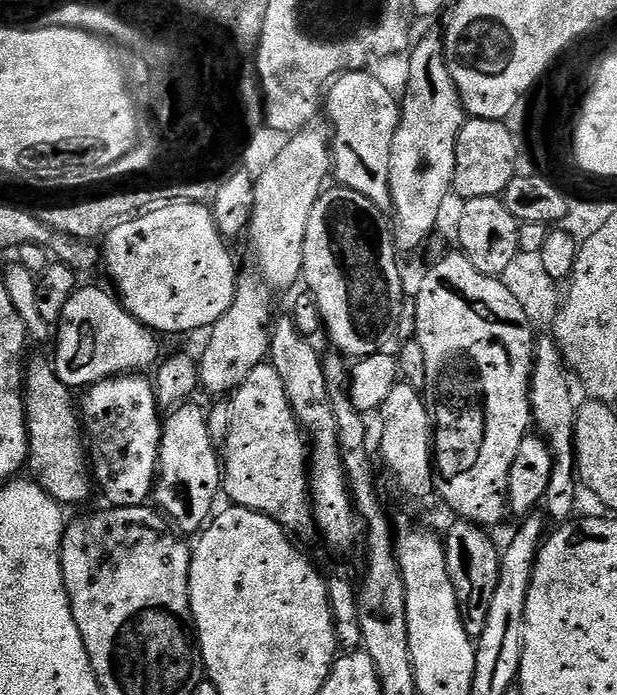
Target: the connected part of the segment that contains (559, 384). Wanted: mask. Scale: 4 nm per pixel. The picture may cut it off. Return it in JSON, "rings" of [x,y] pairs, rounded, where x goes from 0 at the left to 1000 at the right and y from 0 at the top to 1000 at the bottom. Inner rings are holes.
{"rings":[[[896,485],[870,488],[869,511],[864,517],[864,535],[857,570],[861,573],[864,609],[874,613],[874,623],[888,636],[896,652],[891,699],[882,718],[887,741],[901,751],[922,750],[934,737],[937,705],[932,672],[934,590],[937,581],[927,576],[925,545],[917,538],[917,522]]]}

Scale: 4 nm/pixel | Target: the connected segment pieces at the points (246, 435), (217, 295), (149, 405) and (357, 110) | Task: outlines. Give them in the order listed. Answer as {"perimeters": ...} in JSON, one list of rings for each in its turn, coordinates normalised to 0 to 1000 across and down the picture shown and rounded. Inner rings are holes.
{"perimeters":[[[[429,521],[412,527],[381,564],[374,565],[379,590],[379,613],[373,616],[373,630],[366,640],[366,655],[360,662],[360,702],[378,727],[423,737],[447,748],[468,767],[493,771],[509,760],[509,741],[502,718],[502,673],[496,666],[496,627],[489,620],[480,593],[467,571],[465,555],[451,532]]],[[[261,292],[232,308],[216,309],[190,321],[173,335],[175,348],[165,354],[193,430],[220,460],[230,462],[254,481],[342,473],[353,458],[373,446],[382,427],[386,384],[363,353],[365,341],[357,332],[357,324],[350,321],[345,301],[327,292],[287,292]]],[[[233,538],[182,541],[147,554],[143,571],[133,576],[133,609],[146,640],[146,668],[152,675],[152,691],[169,706],[177,727],[190,731],[225,731],[241,724],[256,689],[259,672],[259,629],[263,623],[263,588],[253,577],[253,555]]],[[[585,101],[582,104],[559,104],[545,111],[543,115],[538,117],[535,125],[528,132],[528,167],[532,161],[532,167],[538,171],[538,184],[536,188],[541,191],[541,253],[556,269],[559,271],[572,271],[574,273],[580,273],[580,279],[593,279],[593,285],[600,285],[601,288],[609,289],[611,294],[622,296],[630,292],[632,288],[632,276],[630,276],[630,265],[632,255],[635,252],[635,212],[639,210],[639,199],[642,197],[642,188],[645,187],[645,181],[648,180],[648,163],[652,160],[650,145],[645,142],[645,138],[640,138],[639,134],[634,132],[632,128],[627,127],[626,122],[621,121],[619,117],[614,115],[609,109],[601,109],[601,102]]]]}

